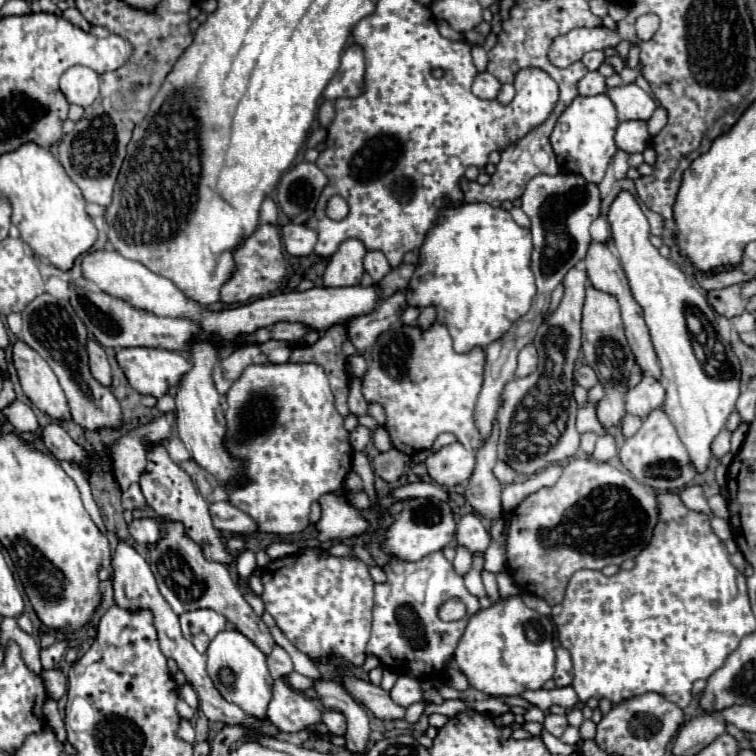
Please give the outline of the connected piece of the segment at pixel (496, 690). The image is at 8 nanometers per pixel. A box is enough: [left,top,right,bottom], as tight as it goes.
[454,597,556,697]

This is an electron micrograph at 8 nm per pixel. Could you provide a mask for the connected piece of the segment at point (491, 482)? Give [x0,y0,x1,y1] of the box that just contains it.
[464,421,502,521]

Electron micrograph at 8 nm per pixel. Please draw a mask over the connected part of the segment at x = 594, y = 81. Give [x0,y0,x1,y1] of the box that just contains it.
[578,71,606,95]

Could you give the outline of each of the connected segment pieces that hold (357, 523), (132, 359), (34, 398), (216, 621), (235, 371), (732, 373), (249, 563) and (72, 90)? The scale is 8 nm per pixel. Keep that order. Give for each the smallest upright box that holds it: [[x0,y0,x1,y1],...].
[[316,493,368,541],[116,347,192,397],[12,341,72,421],[180,609,226,653],[214,345,268,393],[608,191,740,471],[236,549,256,577],[60,65,98,107]]

